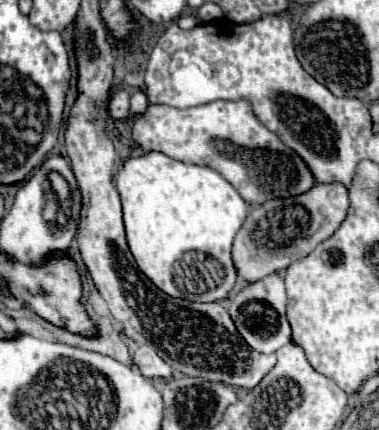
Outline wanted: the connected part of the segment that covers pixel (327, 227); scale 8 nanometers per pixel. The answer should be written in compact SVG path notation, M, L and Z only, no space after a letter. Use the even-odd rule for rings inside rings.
M340 182L316 184L316 188L312 188L312 192L306 192L304 196L296 196L296 198L288 198L288 200L268 200L268 204L262 204L248 214L244 228L240 228L240 232L236 234L234 248L232 248L232 258L236 260L236 270L240 272L240 276L244 280L260 280L272 272L280 272L280 270L288 268L294 260L308 256L320 242L324 242L328 236L332 236L340 228L340 224L344 222L344 218L348 214L348 206L350 206L348 190Z

